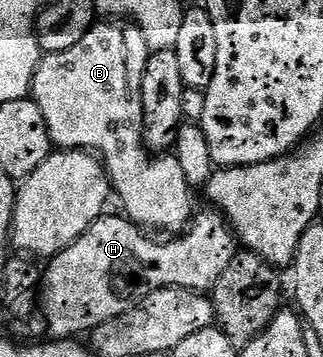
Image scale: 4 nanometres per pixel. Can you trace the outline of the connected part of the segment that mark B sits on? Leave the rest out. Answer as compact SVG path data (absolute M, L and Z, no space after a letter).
M98 20L71 51L42 56L33 76L31 100L43 111L58 150L83 149L101 158L112 192L121 196L124 216L142 230L180 235L195 216L194 190L183 176L179 159L150 153L141 134L143 71L150 52L143 31L132 20Z

